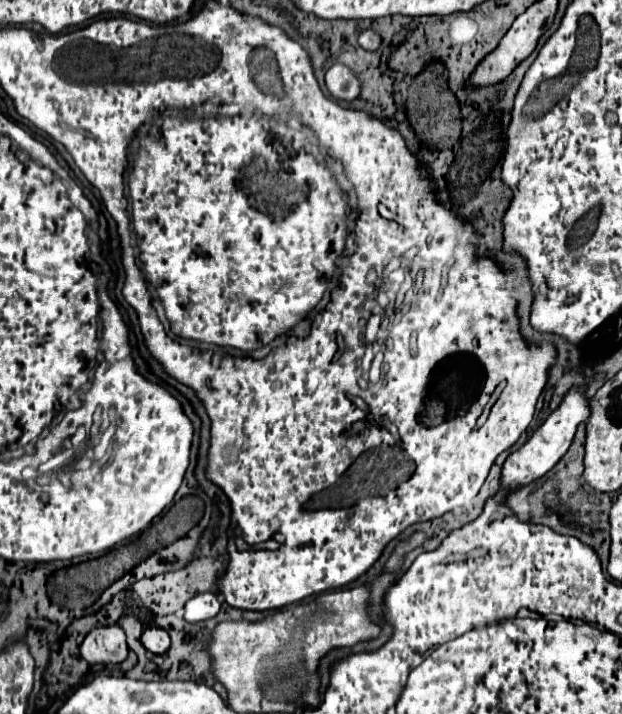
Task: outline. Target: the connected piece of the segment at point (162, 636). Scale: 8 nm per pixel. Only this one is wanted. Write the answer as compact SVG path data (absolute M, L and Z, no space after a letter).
M146 626L144 632L142 632L140 642L152 654L164 654L170 648L170 636L168 636L168 632L162 630L162 628L158 628L158 626Z

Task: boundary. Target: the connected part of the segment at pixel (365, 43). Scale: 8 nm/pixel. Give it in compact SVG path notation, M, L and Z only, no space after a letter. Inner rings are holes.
M371 28L360 31L359 33L358 43L367 51L376 51L380 47L381 42L380 35Z

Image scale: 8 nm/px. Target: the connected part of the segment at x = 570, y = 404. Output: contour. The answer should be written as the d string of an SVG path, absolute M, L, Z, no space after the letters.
M572 388L560 402L560 406L544 420L544 424L516 450L508 456L504 470L502 470L502 488L508 490L516 490L518 486L530 484L536 478L542 478L548 470L552 470L556 466L556 462L566 454L566 450L570 448L576 428L580 422L584 422L590 416L590 406L588 406L588 398L584 394L584 388Z

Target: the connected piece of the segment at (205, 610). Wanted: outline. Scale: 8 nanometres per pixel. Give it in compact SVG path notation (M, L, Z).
M202 592L194 598L190 598L184 606L184 620L188 622L202 622L208 618L214 618L220 612L220 598L214 592Z

